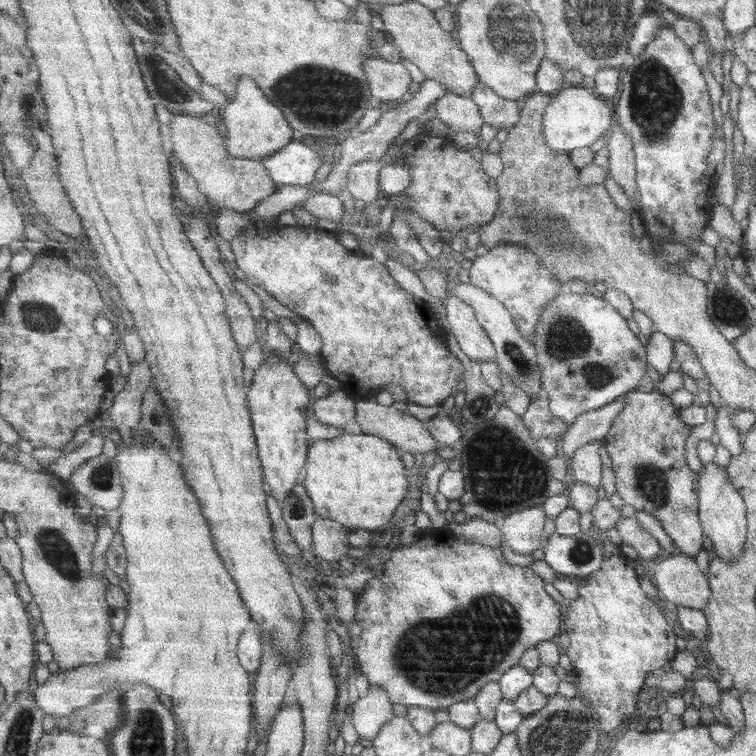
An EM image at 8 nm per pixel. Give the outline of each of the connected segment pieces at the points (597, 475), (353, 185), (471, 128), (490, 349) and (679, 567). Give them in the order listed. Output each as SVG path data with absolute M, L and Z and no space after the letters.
M593 440L593 442L577 448L573 458L570 458L570 466L576 482L590 484L602 493L601 480L603 480L603 476L601 476L601 472L603 470L601 468L603 468L603 462L599 456L600 444L602 443L598 440Z
M370 159L354 164L348 174L348 190L351 198L366 202L375 202L379 198L380 170L384 164Z
M448 92L435 103L435 116L454 132L479 132L486 122L472 97Z
M451 295L445 303L446 310L439 318L439 324L449 336L454 336L459 347L469 359L497 362L497 352L490 336L478 321L475 309L459 295Z
M683 553L666 555L663 561L655 563L653 579L666 600L676 606L700 611L709 604L706 575L697 570L692 556Z

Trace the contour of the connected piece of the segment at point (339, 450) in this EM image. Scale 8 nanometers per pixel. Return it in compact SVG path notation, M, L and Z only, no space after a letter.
M351 430L329 440L311 441L303 483L315 503L319 516L343 523L343 526L350 530L364 528L378 534L389 528L391 520L395 520L393 514L409 492L407 476L401 452L394 444L379 435Z

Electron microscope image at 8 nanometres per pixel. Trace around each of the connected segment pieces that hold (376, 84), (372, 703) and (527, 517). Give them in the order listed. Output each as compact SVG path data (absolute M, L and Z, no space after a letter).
M371 57L364 62L364 71L368 76L372 96L385 103L403 98L413 82L409 70L401 61Z
M371 685L369 692L354 702L351 722L360 737L375 740L383 726L395 717L389 693Z
M539 506L510 514L501 527L505 544L517 554L533 554L545 546L547 519L546 510Z

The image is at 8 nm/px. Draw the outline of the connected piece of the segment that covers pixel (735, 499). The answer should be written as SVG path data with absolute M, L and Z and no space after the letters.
M708 462L701 467L698 481L699 522L702 522L703 534L712 544L712 554L732 562L742 553L746 540L746 507L742 495L727 476L726 468L719 468Z

